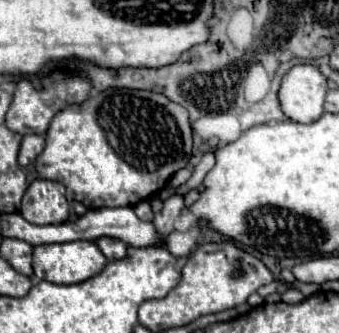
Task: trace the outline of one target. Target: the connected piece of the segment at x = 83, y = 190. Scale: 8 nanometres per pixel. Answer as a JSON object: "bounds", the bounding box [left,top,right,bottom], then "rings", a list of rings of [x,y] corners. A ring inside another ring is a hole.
{"bounds":[35,88,193,208],"rings":[[[129,88],[97,92],[81,104],[59,110],[53,116],[45,138],[45,150],[35,160],[37,174],[47,180],[59,180],[67,188],[67,194],[87,208],[139,204],[157,194],[179,168],[185,168],[193,150],[191,122],[183,106],[167,100],[167,96],[159,92]]]}

